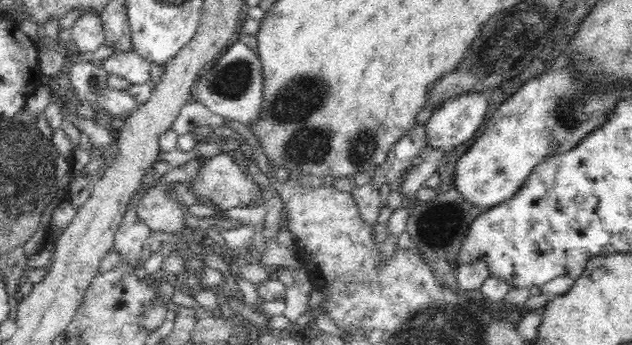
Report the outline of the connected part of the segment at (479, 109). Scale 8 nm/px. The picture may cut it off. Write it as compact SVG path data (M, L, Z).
M464 92L447 99L425 123L428 148L446 153L471 141L484 123L488 94Z

